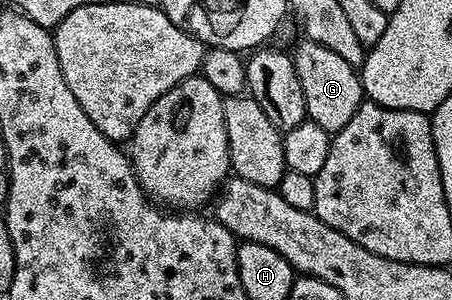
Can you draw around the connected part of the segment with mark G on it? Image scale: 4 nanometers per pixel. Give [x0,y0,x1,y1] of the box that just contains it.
[291,40,363,132]

